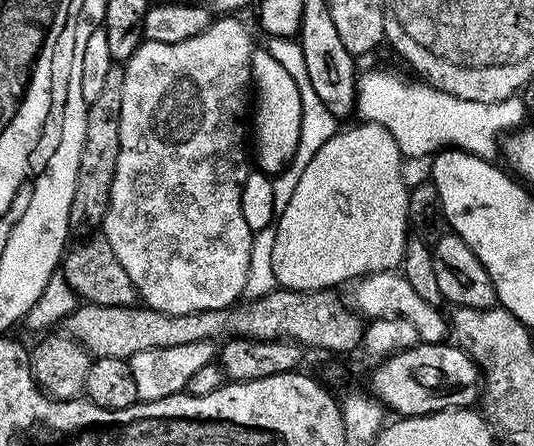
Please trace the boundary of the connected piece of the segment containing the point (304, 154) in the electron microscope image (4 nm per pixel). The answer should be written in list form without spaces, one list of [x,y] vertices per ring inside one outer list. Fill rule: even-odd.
[[[269,37],[266,47],[268,52],[289,71],[290,78],[294,79],[295,85],[298,86],[299,97],[302,98],[302,123],[299,127],[298,150],[295,151],[294,158],[287,167],[273,177],[271,184],[274,195],[274,210],[279,215],[289,205],[291,195],[294,194],[295,187],[298,186],[298,181],[302,178],[307,163],[337,132],[338,118],[330,114],[330,110],[326,109],[326,106],[319,101],[318,94],[315,93],[314,86],[311,85],[310,77],[307,75],[306,58],[303,57],[299,41],[291,37]]]

